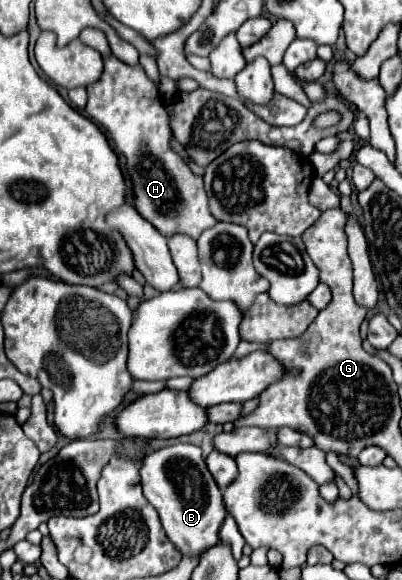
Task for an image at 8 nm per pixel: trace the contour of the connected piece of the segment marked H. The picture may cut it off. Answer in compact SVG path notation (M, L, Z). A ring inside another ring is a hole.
M104 56L102 76L88 88L86 116L110 134L114 146L126 158L126 172L132 180L134 208L166 238L186 234L194 240L216 224L208 210L208 196L202 178L194 176L182 156L170 148L172 130L158 86L146 76L140 64L128 66L116 56Z

